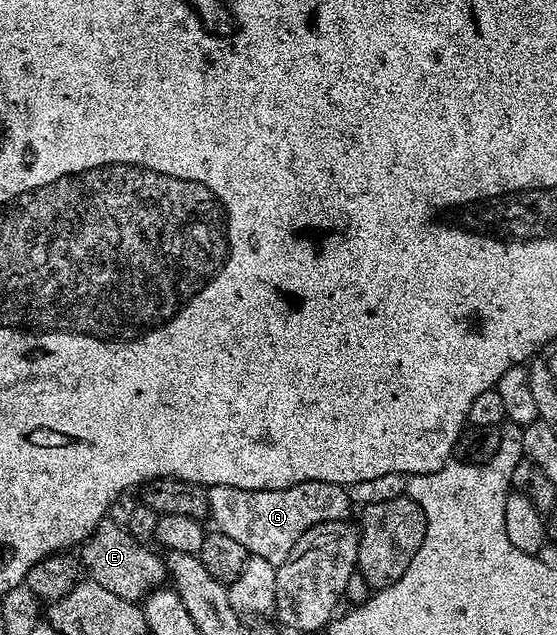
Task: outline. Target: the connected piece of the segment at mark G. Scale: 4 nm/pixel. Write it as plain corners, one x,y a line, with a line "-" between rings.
306,481
298,485
290,485
286,489
270,489
269,491
251,491
250,489
234,489
230,485
218,485
207,488
208,513
215,530
226,533
226,537
234,537
238,545
247,549
249,555
262,557
270,561
270,565
280,567
290,557
290,549
310,529
319,523
347,520
348,510
354,504
348,499
348,492
341,484
330,481

